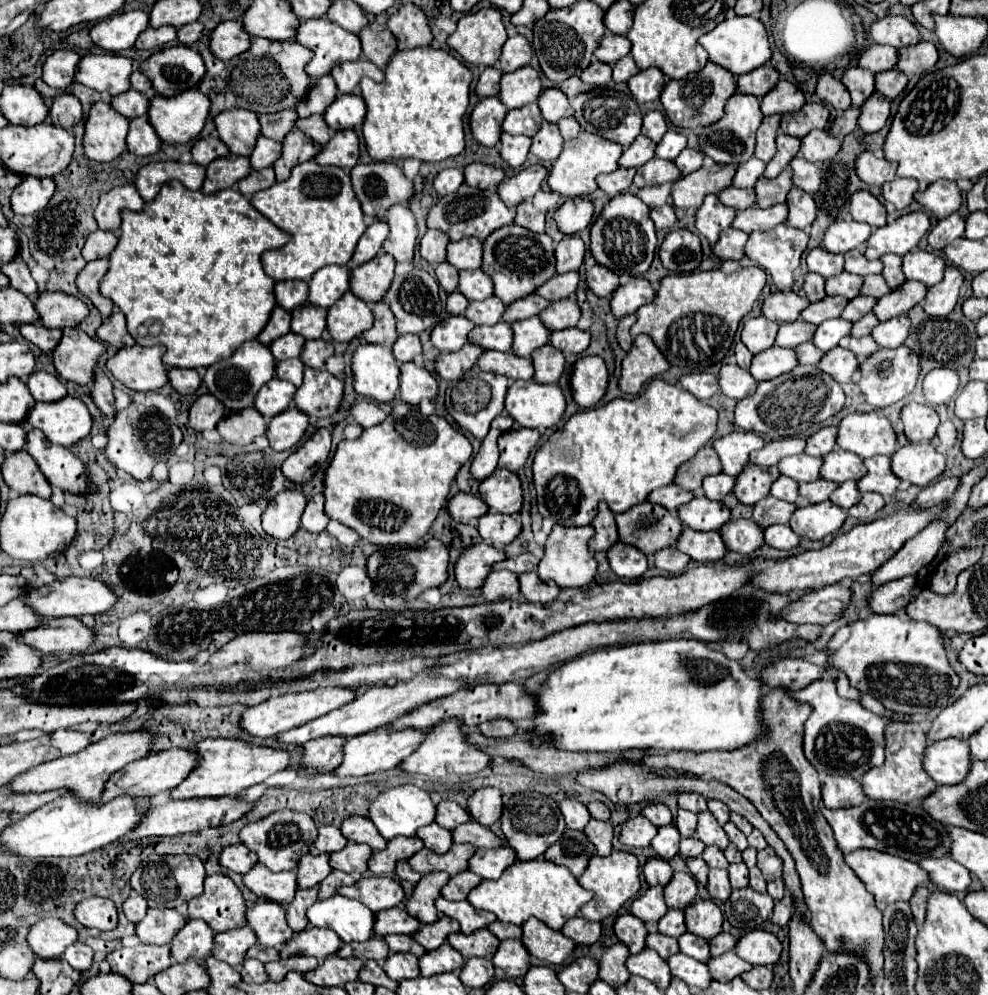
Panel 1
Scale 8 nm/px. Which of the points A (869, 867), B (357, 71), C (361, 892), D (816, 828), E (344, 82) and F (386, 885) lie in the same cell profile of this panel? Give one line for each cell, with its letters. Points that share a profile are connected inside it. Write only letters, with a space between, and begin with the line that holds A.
A
B E
C F
D

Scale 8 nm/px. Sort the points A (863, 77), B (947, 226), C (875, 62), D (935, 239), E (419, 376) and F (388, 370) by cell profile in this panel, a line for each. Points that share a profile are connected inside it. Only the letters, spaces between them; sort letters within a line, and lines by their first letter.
A
B D
C
E
F

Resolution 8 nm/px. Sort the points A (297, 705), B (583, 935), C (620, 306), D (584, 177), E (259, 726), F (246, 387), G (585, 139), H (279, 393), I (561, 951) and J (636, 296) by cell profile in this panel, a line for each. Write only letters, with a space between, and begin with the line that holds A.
A E
B
C J
D G
F
H
I

